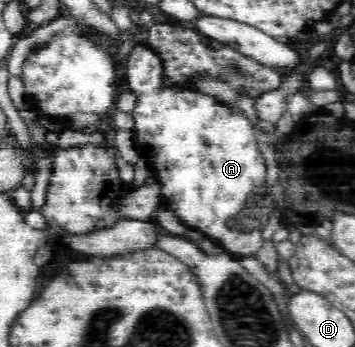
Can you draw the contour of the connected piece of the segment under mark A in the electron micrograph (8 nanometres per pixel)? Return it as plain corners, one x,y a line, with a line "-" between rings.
135,45
132,52
127,58
125,63
125,73
127,76
127,83
131,89
134,89
137,93
140,93
139,103
135,106
133,111
130,111
135,118
134,136
137,147
139,148
140,155
147,160
149,166
152,168
156,178
162,185
162,197
163,206
166,209
171,210
175,216
177,216
184,225
189,228
199,230
203,234
207,235
207,238
215,241
221,246
226,253
229,253
235,258
247,258
253,257
263,247
264,240
262,239
261,230
257,227
267,225
268,217
273,210
273,207
261,207
255,201
259,195
253,194
253,189
265,184
265,173
267,173
267,165
261,154
261,150
257,146
256,131
253,130
253,126
249,124
249,120
239,112
229,110
229,108
221,105
216,99
204,97
203,94
197,90
173,90
173,88
163,87
159,90
159,85
163,82
163,68
161,68
161,60
159,56
151,50
147,45

